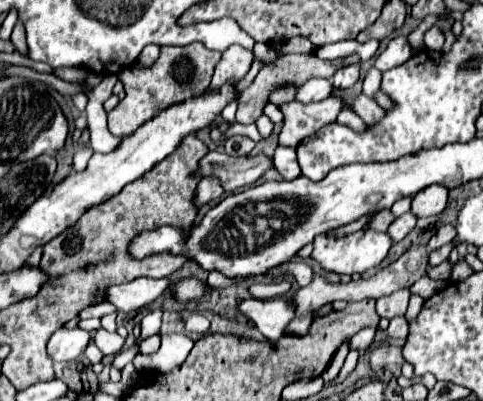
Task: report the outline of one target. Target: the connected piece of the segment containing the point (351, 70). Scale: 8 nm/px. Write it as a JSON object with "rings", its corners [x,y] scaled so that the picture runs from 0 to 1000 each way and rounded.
{"rings":[[[718,162],[718,167],[698,172],[698,182],[689,187],[689,217],[718,222],[735,212],[739,197],[743,197],[743,162]]]}

